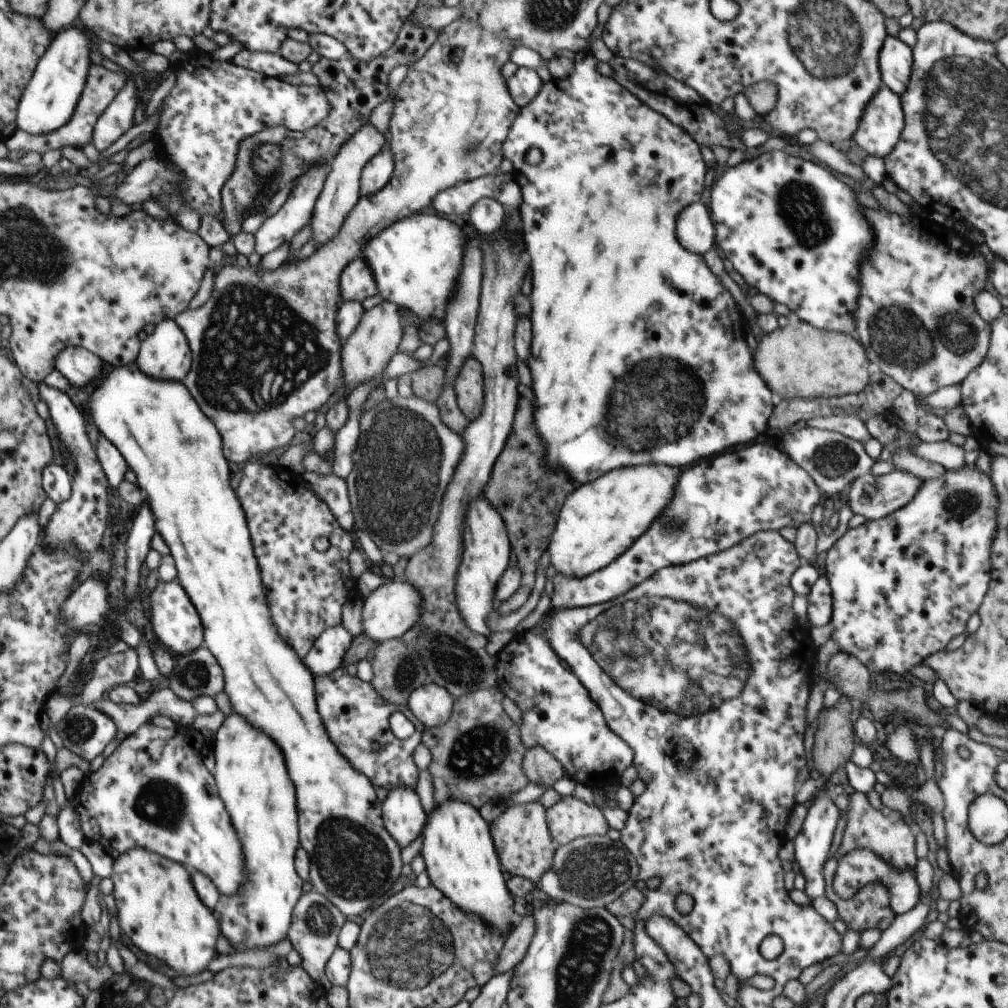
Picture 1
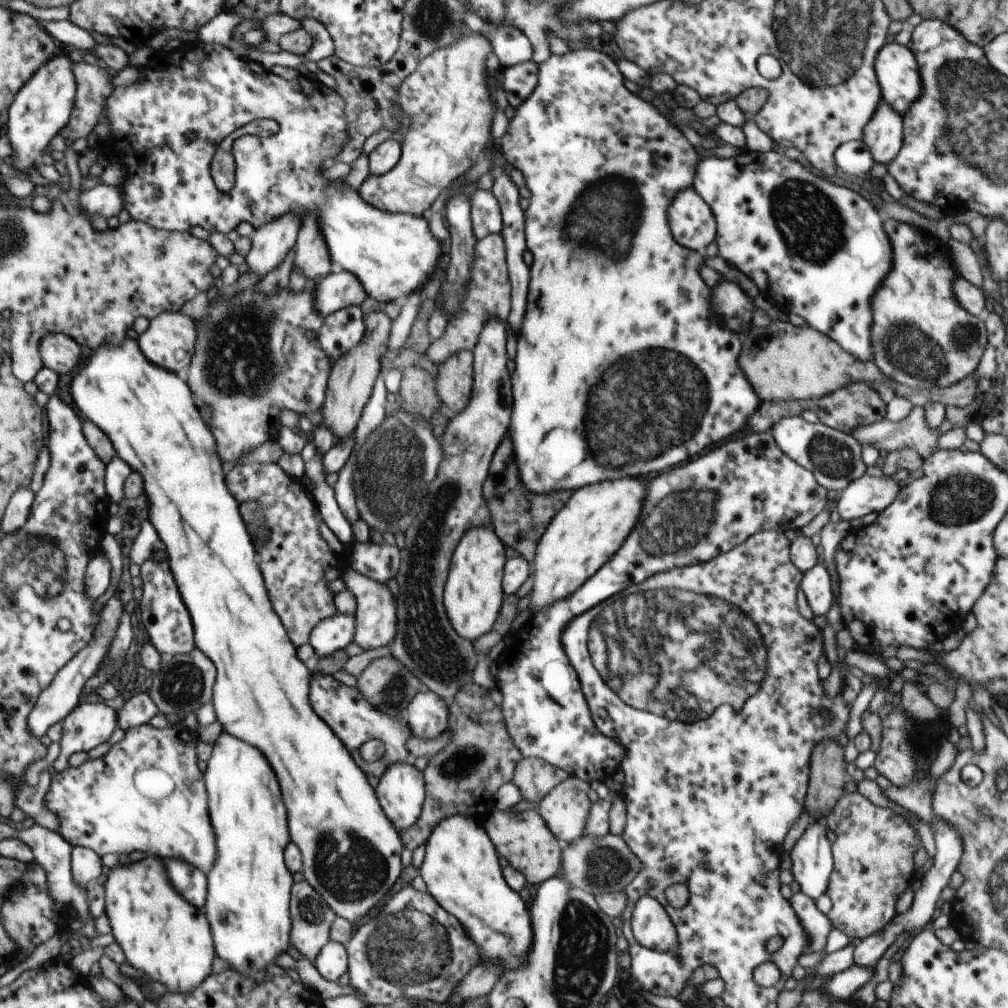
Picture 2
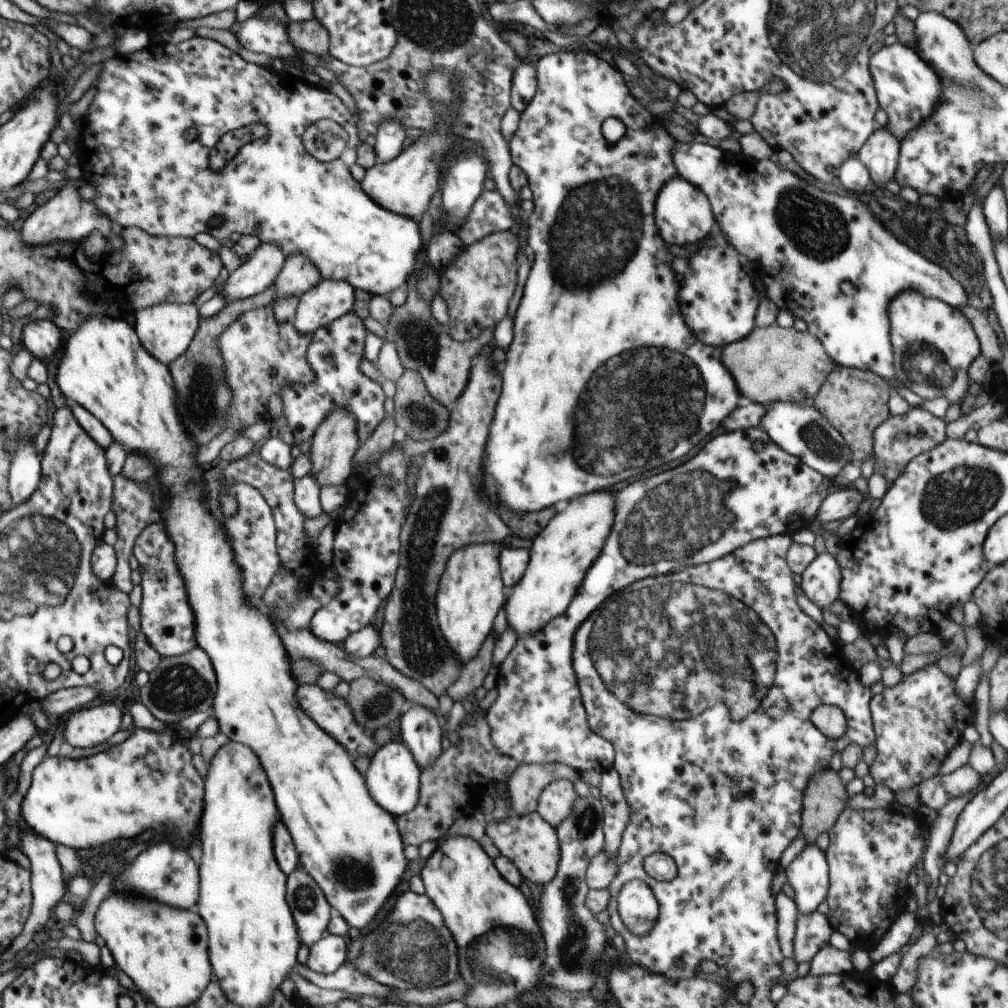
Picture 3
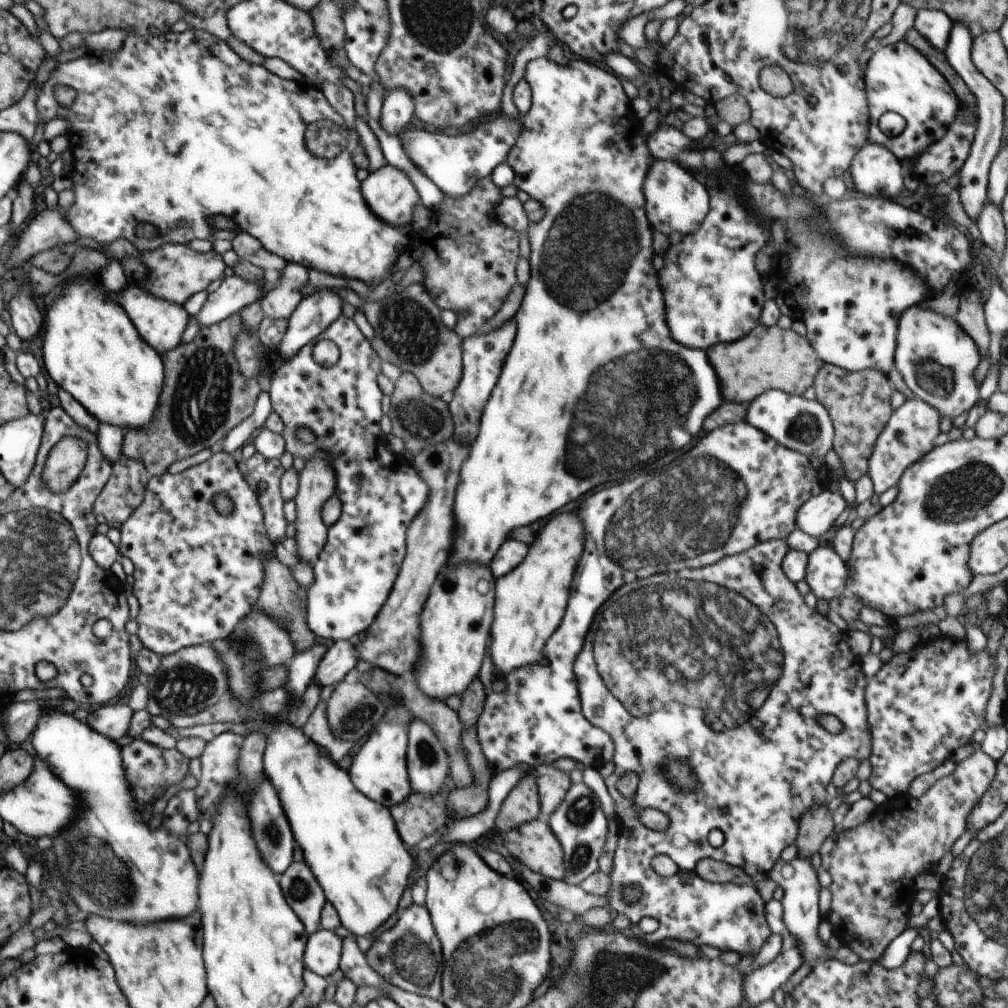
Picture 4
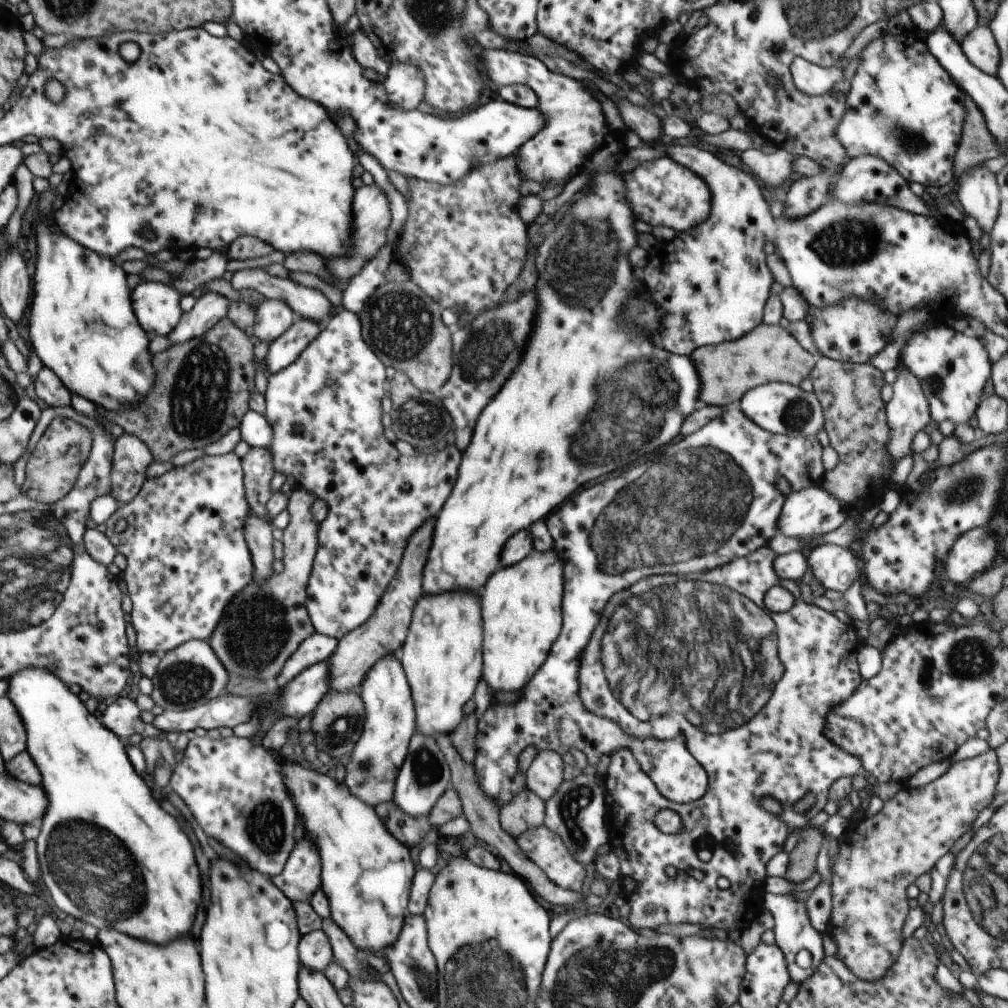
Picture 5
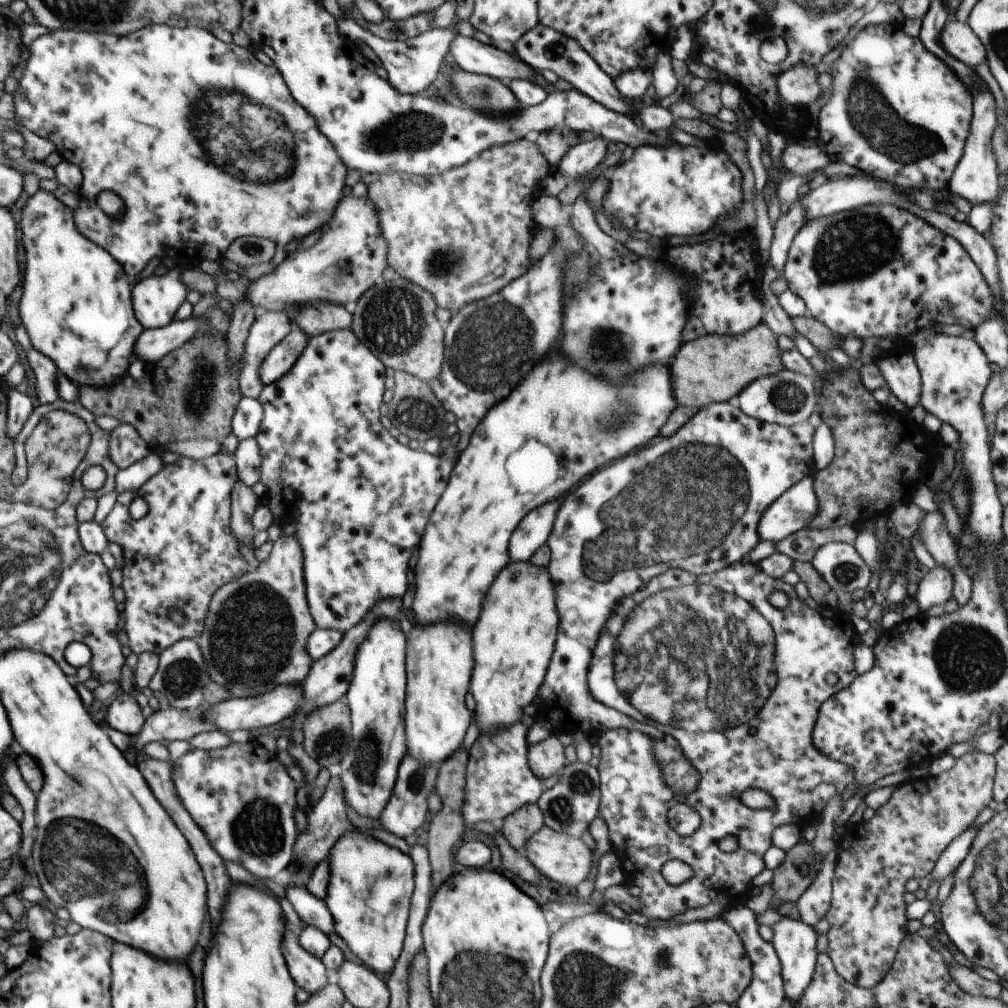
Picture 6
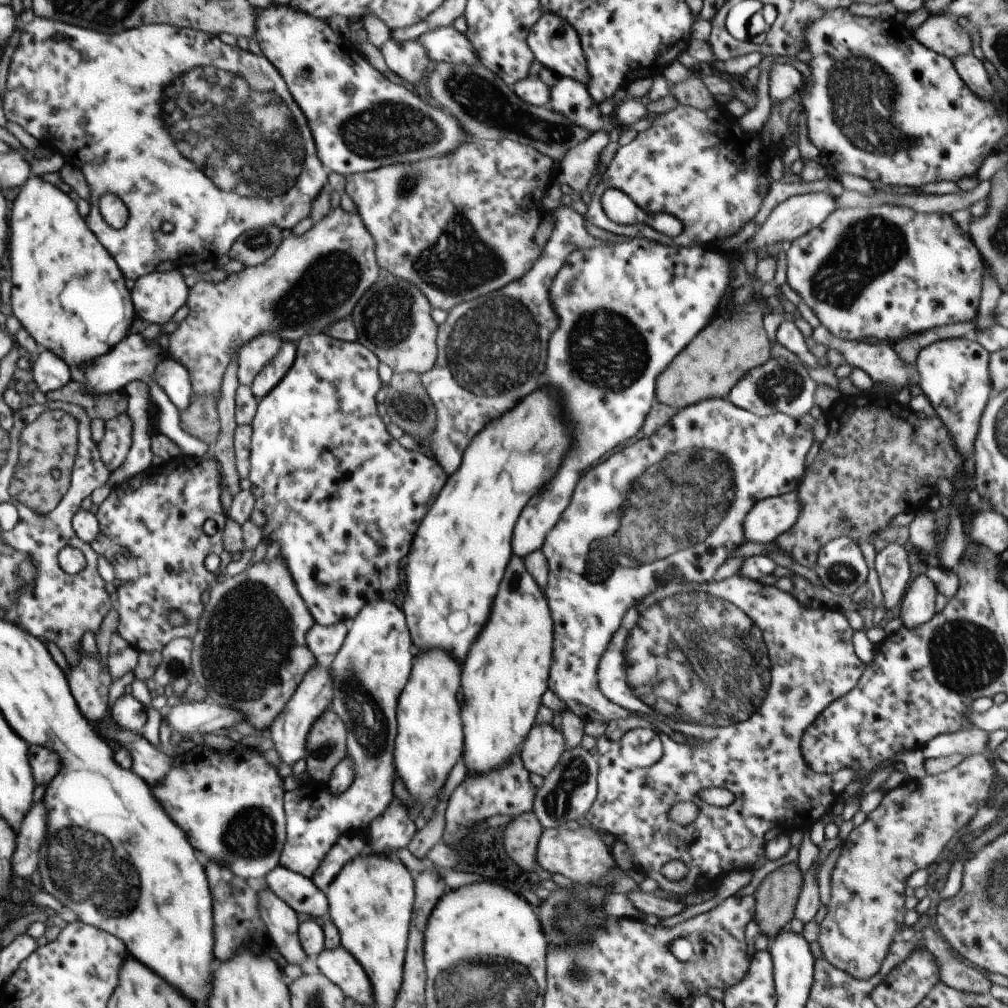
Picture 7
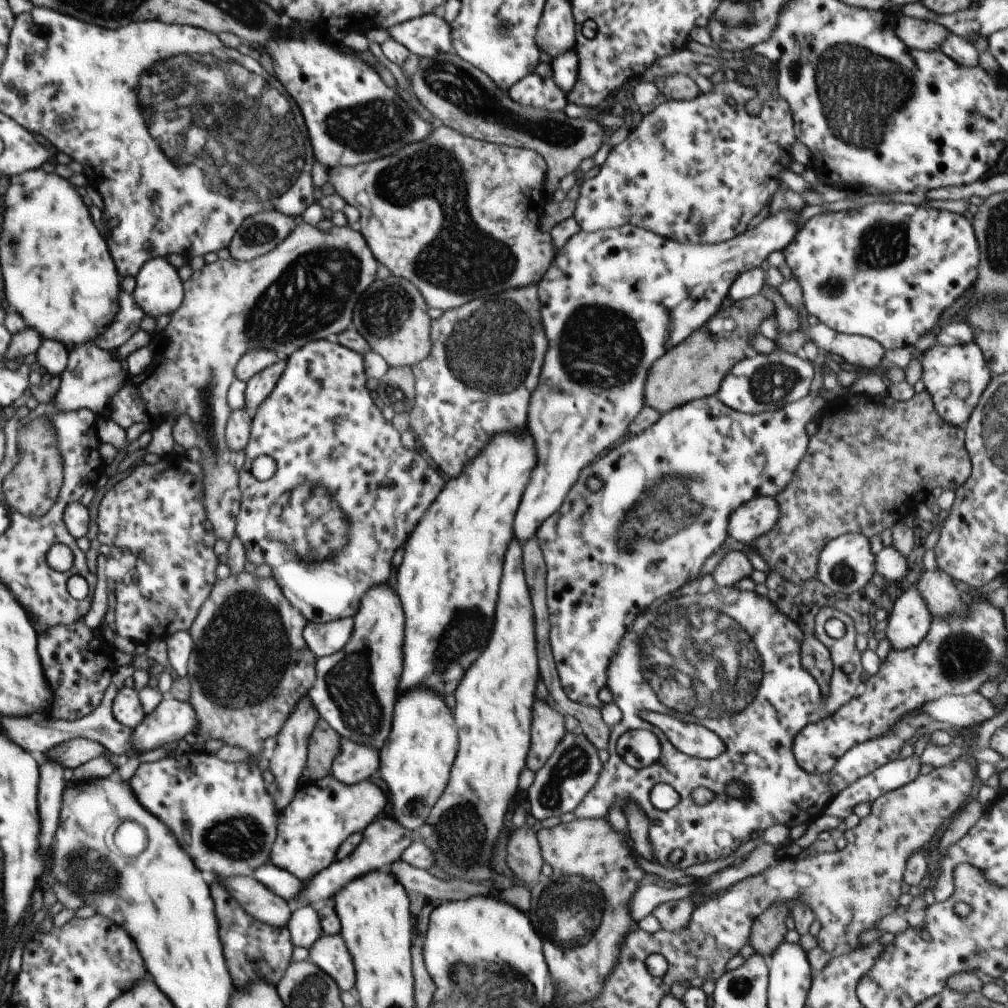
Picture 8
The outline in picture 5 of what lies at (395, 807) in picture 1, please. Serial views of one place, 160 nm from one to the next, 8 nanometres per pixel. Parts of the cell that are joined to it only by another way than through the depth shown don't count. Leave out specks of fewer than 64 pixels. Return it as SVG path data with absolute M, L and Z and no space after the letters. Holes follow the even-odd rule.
M392 654L378 660L367 672L358 690L365 704L365 723L345 765L345 783L354 796L376 807L393 800L395 780L417 726L411 688L399 655Z

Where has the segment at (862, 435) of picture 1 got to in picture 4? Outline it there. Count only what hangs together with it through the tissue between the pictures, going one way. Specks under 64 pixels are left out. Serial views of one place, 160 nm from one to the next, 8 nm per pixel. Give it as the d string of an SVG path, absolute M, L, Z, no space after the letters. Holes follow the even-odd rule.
M918 397L906 400L902 406L892 411L869 458L867 475L872 479L876 494L880 495L888 488L897 486L904 471L935 447L934 440L940 434L941 417L938 410Z

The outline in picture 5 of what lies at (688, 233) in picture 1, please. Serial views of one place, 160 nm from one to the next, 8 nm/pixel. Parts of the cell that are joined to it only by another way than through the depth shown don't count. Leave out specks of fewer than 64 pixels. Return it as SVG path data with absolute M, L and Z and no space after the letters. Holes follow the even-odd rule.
M668 156L642 161L624 176L628 186L627 199L636 218L650 226L668 226L678 232L686 232L703 223L710 212L711 195L707 182Z

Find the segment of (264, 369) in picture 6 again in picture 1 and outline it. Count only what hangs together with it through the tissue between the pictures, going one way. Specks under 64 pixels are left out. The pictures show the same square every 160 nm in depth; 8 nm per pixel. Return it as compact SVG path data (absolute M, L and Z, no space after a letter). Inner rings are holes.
M356 257L346 266L341 272L340 280L343 302L362 302L368 296L379 294L373 272L362 257Z

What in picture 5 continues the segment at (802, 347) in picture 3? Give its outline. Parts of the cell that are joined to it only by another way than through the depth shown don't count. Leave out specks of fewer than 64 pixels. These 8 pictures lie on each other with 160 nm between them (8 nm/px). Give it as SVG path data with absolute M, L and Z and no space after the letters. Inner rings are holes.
M764 322L738 340L726 341L716 346L702 346L692 354L702 380L702 402L724 407L738 402L750 388L758 385L778 381L798 387L804 378L808 378L816 359L783 326Z

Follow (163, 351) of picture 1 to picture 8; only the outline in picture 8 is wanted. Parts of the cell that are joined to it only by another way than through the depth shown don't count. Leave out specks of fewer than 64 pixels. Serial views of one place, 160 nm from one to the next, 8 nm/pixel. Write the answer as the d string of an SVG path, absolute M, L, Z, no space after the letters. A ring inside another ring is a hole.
M166 259L149 260L135 276L136 286L131 294L143 313L154 319L171 315L185 300L182 280Z

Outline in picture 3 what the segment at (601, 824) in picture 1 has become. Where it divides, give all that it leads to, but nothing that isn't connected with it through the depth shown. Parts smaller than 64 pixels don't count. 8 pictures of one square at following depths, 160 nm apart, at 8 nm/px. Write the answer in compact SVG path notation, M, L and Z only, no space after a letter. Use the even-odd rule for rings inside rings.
M556 779L542 792L537 805L539 815L555 829L570 816L574 801L579 797L569 779Z

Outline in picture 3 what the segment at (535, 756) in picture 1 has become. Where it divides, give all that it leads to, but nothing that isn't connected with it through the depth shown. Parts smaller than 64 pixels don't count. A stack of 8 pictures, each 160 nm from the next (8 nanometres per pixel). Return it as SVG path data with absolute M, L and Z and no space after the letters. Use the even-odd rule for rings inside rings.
M562 763L519 764L507 783L508 802L520 816L529 815L537 810L541 792L556 779L569 779L573 783L580 778L580 772Z

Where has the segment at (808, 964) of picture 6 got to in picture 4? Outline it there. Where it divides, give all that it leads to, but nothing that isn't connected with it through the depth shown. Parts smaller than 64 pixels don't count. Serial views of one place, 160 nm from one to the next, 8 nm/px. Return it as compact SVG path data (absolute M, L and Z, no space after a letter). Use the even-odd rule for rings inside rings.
M798 856L788 862L780 858L774 863L774 866L769 872L769 878L777 882L777 885L782 886L784 889L784 897L781 902L784 907L783 921L787 926L787 932L794 935L795 939L799 942L803 963L810 963L815 966L816 963L834 958L847 965L856 964L862 959L854 950L848 948L846 945L841 945L841 947L838 950L834 950L832 954L832 950L825 946L817 934L822 919L819 909L819 894L822 887L818 882L817 870L814 869L810 861L811 859Z

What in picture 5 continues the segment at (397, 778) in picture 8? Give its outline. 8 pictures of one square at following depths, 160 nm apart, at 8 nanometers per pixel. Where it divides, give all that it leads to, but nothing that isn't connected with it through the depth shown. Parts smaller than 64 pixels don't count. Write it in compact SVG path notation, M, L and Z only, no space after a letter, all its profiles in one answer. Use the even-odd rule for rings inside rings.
M443 592L420 598L413 608L407 637L398 655L411 688L418 733L434 738L452 734L464 716L464 704L473 698L482 676L483 618L479 598L480 594L473 592Z

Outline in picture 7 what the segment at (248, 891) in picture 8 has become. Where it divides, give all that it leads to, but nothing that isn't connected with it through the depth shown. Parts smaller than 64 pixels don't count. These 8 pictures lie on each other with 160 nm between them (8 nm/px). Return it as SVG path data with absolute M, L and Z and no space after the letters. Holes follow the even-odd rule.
M268 888L257 892L256 900L268 938L285 958L286 964L306 962L309 956L299 939L297 912Z

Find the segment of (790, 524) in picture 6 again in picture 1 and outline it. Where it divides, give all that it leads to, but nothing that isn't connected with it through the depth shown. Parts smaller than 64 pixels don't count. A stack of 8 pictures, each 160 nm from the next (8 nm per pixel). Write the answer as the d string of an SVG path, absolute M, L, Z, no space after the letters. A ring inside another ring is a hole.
M894 471L874 476L871 472L859 476L849 488L849 501L854 514L862 514L866 520L881 519L906 506L920 490L924 480L906 471Z

